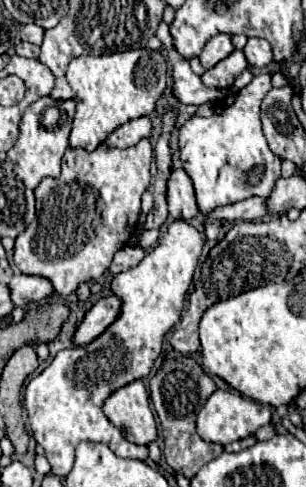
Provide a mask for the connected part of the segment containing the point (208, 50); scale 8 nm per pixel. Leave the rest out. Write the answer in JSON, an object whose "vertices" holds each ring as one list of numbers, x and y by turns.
{"vertices":[[218,33,204,45,204,49,200,53,200,63,204,69,212,69,219,61,230,55,234,49,231,36,228,33]]}

